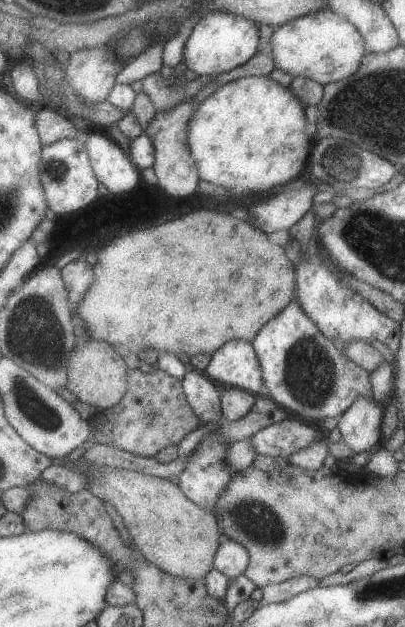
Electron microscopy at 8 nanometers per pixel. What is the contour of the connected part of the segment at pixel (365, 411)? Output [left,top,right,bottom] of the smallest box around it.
[337,396,383,453]

